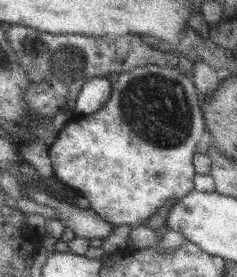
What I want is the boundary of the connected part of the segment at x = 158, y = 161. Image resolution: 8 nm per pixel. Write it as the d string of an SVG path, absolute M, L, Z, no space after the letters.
M144 65L132 68L130 72L119 74L117 80L111 84L109 99L96 110L96 113L81 117L64 117L59 120L58 131L54 142L48 147L49 159L55 178L58 178L62 184L74 188L82 197L88 200L89 209L100 215L106 222L113 225L122 226L122 224L134 224L134 227L142 225L148 220L158 208L162 206L172 206L180 198L184 198L188 192L192 192L192 178L194 178L194 167L192 158L196 143L202 134L204 134L204 120L201 112L197 92L192 80L192 75L184 75L177 68L168 66L161 67L156 65Z

